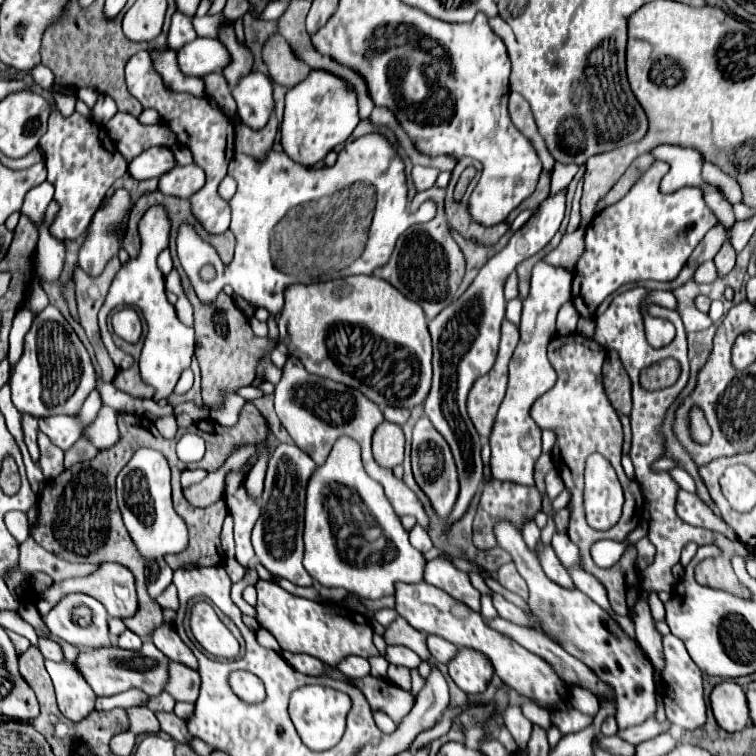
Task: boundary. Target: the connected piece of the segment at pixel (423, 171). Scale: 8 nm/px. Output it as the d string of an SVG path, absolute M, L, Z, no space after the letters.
M415 166L413 172L411 172L411 178L413 178L417 192L431 188L435 184L437 176L439 176L439 172L435 168L423 168L423 166Z

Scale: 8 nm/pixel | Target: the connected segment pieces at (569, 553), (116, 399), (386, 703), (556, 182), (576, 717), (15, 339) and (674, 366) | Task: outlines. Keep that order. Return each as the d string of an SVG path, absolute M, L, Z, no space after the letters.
M557 532L553 536L553 550L561 558L565 568L573 568L573 566L579 568L579 548L571 542L571 538L567 534Z
M100 376L97 377L97 390L100 392L104 405L113 407L117 411L124 411L131 414L143 415L150 411L157 415L172 415L173 407L170 404L160 407L152 399L134 398L117 390L112 383L102 382Z
M369 674L365 678L353 678L349 682L365 694L373 712L385 712L395 724L399 724L413 708L411 692L393 686L387 678L375 678Z
M557 162L555 170L551 174L551 192L549 194L553 196L553 194L559 194L563 188L567 188L571 178L575 176L575 172L577 172L577 166L573 168L573 166L563 166Z
M571 708L571 710L563 710L563 712L559 712L559 710L551 712L551 722L559 726L561 734L571 734L571 732L579 732L579 730L587 728L593 722L593 718Z
M23 308L23 310L19 310L19 314L15 316L15 320L13 320L13 328L11 328L11 336L9 336L9 362L11 362L11 366L15 366L15 362L19 360L19 356L21 356L21 350L23 350L23 338L25 338L25 334L29 332L29 328L31 328L31 322L33 322L33 312L29 310L29 308Z
M665 360L649 366L641 372L641 386L645 388L667 388L679 378L679 364L675 360Z

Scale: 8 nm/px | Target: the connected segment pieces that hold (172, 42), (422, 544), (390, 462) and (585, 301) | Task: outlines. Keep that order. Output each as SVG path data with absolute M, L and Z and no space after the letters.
M175 12L173 14L173 20L171 20L171 30L169 30L169 38L167 38L167 46L171 50L179 50L181 46L189 44L191 40L195 40L197 34L193 30L193 24L191 24L191 18L181 14L181 12Z
M415 526L411 532L411 544L419 550L419 552L427 552L427 550L431 550L431 538L429 538L429 534L425 532L425 528L423 526Z
M383 422L373 434L373 458L379 466L393 470L403 464L403 430L393 422Z
M657 160L631 192L617 204L597 212L585 230L585 254L575 266L579 294L573 296L581 316L591 316L617 288L639 280L675 280L703 236L717 224L717 216L705 204L701 188L685 186L673 194L659 190L669 164Z

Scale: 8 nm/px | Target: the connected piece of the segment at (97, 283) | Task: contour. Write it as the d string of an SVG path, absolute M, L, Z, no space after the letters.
M75 264L73 269L73 278L75 278L75 290L77 290L77 308L79 308L79 318L81 326L87 332L89 342L93 348L103 346L99 326L97 326L97 312L105 302L107 290L113 282L113 278L91 278Z

